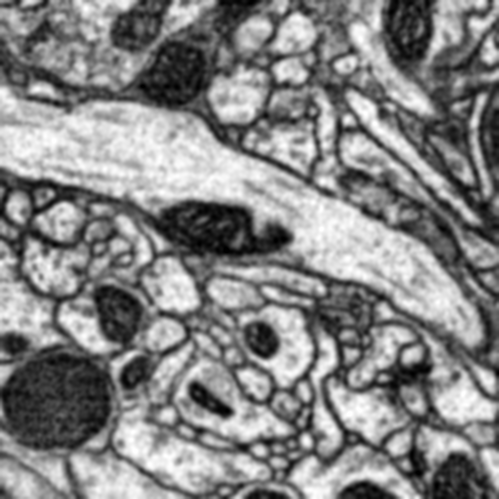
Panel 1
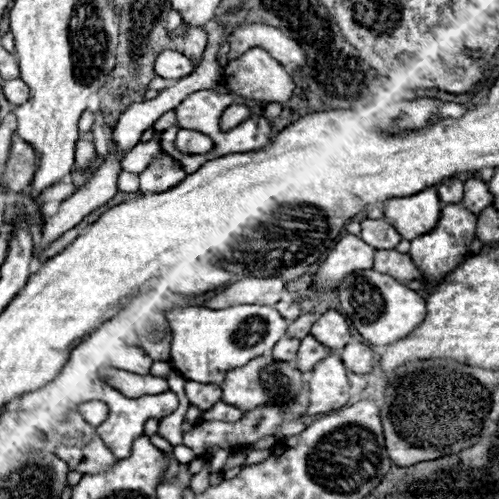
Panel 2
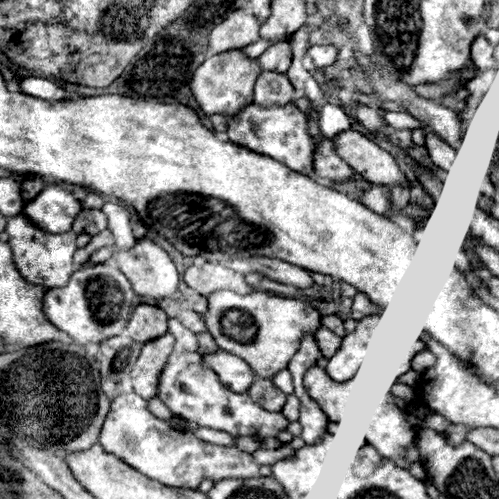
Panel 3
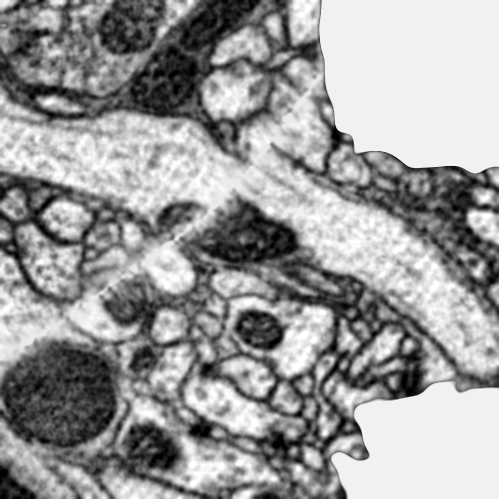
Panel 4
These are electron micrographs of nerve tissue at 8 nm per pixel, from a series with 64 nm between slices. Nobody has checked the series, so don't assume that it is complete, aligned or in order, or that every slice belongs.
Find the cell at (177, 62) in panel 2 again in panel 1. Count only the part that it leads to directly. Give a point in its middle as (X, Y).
(345, 66)

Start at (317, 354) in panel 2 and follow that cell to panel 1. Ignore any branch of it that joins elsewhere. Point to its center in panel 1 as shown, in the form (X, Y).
(204, 342)

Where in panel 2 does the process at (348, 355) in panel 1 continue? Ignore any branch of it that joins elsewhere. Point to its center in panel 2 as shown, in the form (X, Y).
(154, 338)

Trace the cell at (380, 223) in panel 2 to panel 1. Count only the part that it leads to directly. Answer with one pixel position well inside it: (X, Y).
(101, 229)

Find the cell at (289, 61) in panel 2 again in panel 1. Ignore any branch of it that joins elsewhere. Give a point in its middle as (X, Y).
(251, 36)

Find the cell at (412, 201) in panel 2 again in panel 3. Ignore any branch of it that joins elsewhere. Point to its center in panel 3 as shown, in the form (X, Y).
(55, 210)

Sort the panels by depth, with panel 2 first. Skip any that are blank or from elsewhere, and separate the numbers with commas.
2, 4, 3, 1

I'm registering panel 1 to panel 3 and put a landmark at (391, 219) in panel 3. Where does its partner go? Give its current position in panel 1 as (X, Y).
(404, 227)

